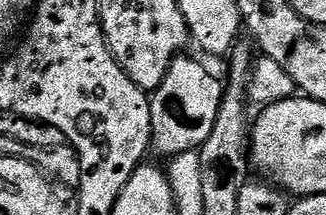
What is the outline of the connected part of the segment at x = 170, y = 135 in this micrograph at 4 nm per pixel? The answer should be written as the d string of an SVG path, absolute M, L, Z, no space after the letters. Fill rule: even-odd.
M173 59L162 85L150 95L150 121L152 122L153 152L175 157L187 151L196 151L210 137L218 109L226 90L196 59Z

